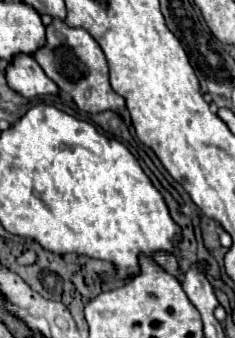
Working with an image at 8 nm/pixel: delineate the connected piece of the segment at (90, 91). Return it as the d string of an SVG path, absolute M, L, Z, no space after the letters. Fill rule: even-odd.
M54 20L46 26L46 44L44 48L38 48L32 52L32 58L42 66L44 74L64 92L72 96L76 106L82 112L98 114L104 110L122 110L124 98L118 96L110 82L108 82L108 64L102 48L98 42L84 32L84 28L72 28L66 26L62 20Z

